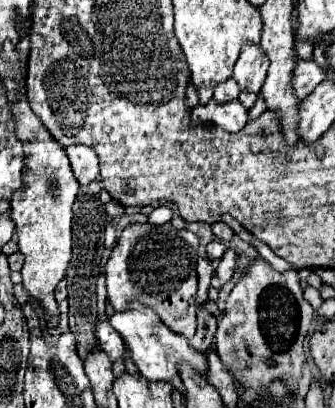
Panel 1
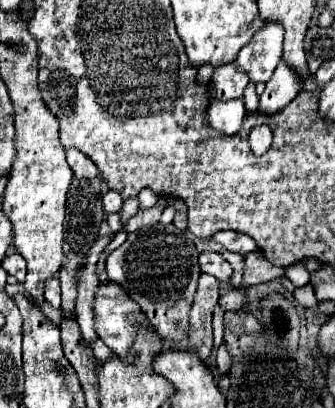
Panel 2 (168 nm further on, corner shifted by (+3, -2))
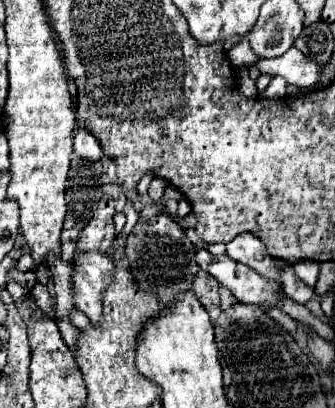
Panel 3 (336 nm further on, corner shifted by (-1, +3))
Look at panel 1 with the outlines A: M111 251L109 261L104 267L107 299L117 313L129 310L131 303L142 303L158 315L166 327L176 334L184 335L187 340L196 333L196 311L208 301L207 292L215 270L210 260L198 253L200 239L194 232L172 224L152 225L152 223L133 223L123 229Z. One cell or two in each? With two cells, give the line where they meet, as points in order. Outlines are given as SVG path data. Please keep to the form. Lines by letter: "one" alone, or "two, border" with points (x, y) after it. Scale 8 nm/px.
A: two, border (200, 256), (195, 261), (197, 277), (195, 299), (200, 305)

